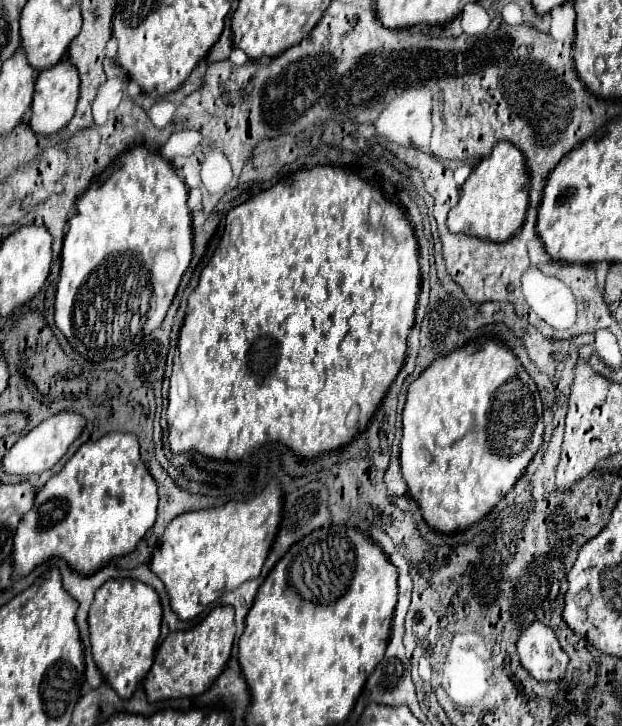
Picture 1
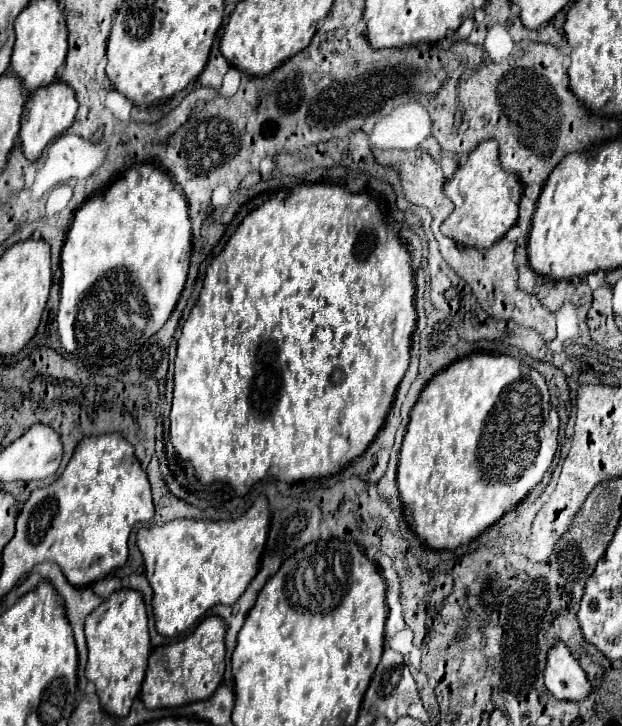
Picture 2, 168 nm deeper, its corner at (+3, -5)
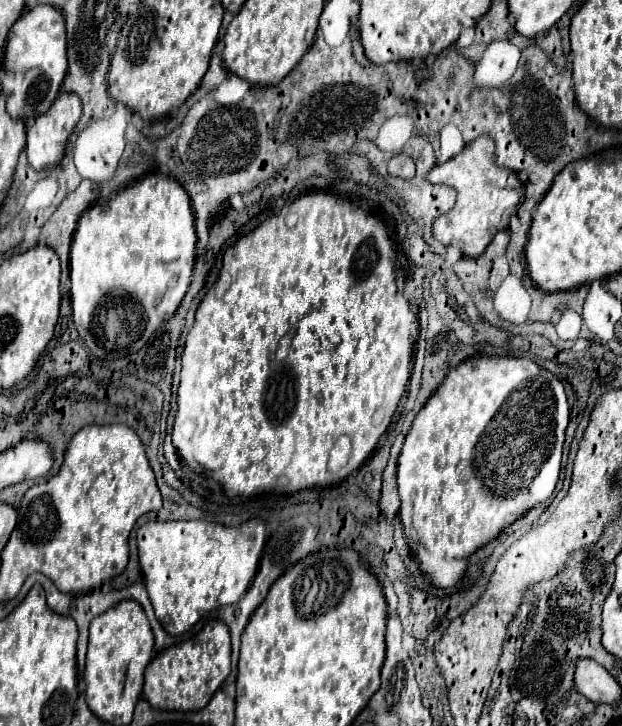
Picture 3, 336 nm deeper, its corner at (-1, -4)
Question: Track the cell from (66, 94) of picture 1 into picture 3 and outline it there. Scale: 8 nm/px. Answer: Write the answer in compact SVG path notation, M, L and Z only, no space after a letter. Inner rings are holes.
M60 93L60 99L56 99L56 103L52 105L52 111L48 111L48 115L40 115L40 119L36 119L36 123L28 127L26 153L28 153L28 163L32 169L42 171L42 169L50 169L50 167L60 165L60 161L64 159L64 153L66 153L68 137L72 135L76 123L80 121L80 115L82 115L80 97Z

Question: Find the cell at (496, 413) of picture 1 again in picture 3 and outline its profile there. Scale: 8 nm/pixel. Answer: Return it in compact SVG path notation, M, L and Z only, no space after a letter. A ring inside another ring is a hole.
M490 355L470 357L446 375L446 379L436 389L436 393L418 411L418 415L404 439L404 447L402 447L402 453L398 459L398 497L400 497L398 517L404 525L404 537L406 537L408 547L412 549L418 569L434 587L446 589L446 587L454 587L456 583L460 583L470 565L470 555L476 549L480 549L486 543L490 543L492 539L496 539L508 525L512 525L516 519L526 515L532 507L546 501L554 493L558 477L560 477L562 445L564 445L568 421L570 421L570 409L568 409L568 401L566 401L562 383L550 371L536 365L528 357L490 357Z

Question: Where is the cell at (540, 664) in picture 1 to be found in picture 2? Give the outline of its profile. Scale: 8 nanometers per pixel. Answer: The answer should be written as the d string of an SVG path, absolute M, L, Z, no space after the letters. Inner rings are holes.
M554 642L546 654L544 684L560 700L584 700L590 692L584 670L562 642Z

